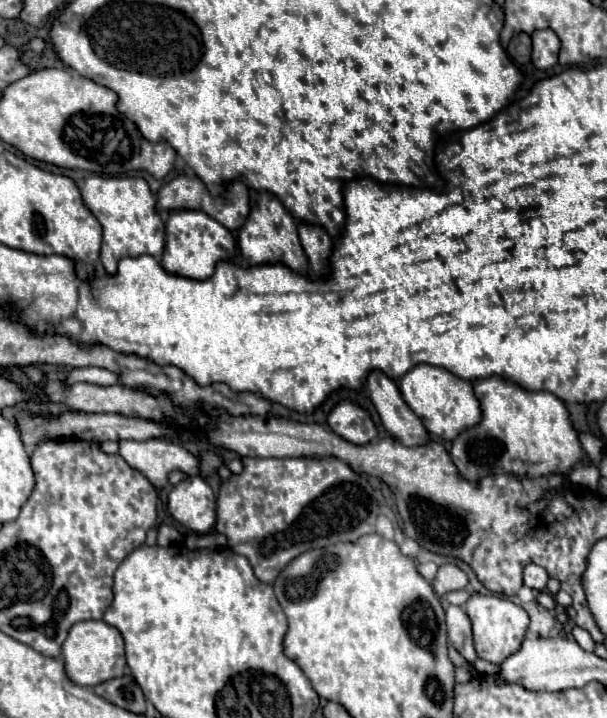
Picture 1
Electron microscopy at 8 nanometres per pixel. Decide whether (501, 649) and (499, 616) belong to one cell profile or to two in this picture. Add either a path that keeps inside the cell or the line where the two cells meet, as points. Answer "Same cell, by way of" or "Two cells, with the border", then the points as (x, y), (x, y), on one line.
Same cell, by way of (498, 633)

